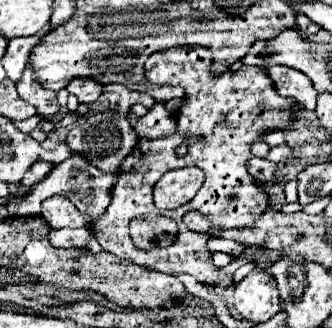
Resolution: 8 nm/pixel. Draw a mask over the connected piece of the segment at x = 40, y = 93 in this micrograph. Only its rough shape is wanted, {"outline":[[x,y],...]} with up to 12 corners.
{"outline":[[25,65],[17,81],[19,95],[37,107],[41,117],[55,115],[59,103],[55,91],[33,79],[31,65]]}

